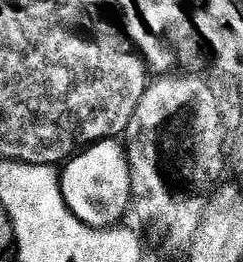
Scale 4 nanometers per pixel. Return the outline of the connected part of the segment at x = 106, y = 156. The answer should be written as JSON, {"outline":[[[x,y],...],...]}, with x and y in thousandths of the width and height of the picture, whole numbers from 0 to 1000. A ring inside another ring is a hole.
{"outline":[[[457,534],[358,557],[267,622],[263,653],[251,660],[251,698],[276,794],[329,844],[391,870],[481,866],[506,844],[502,813],[535,786],[535,756],[543,771],[535,607],[506,546]],[[387,786],[407,786],[420,802],[387,802]]]}

